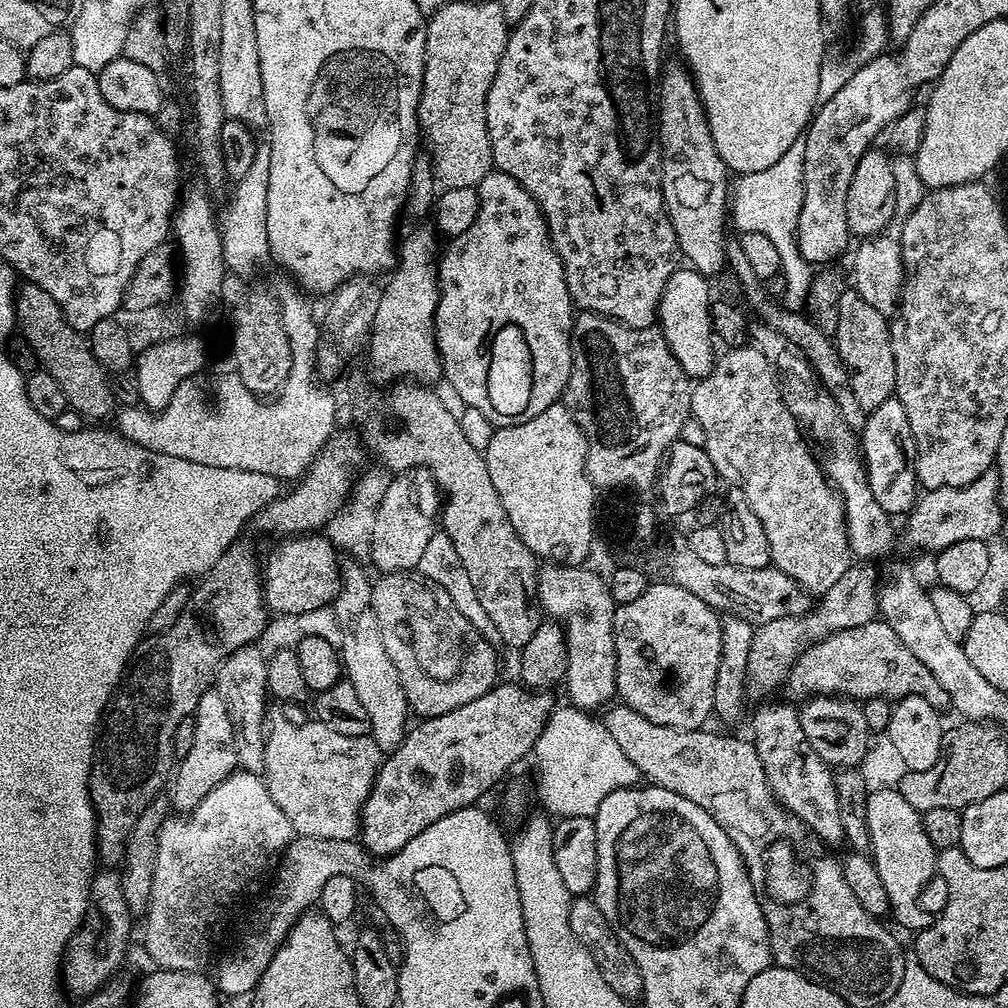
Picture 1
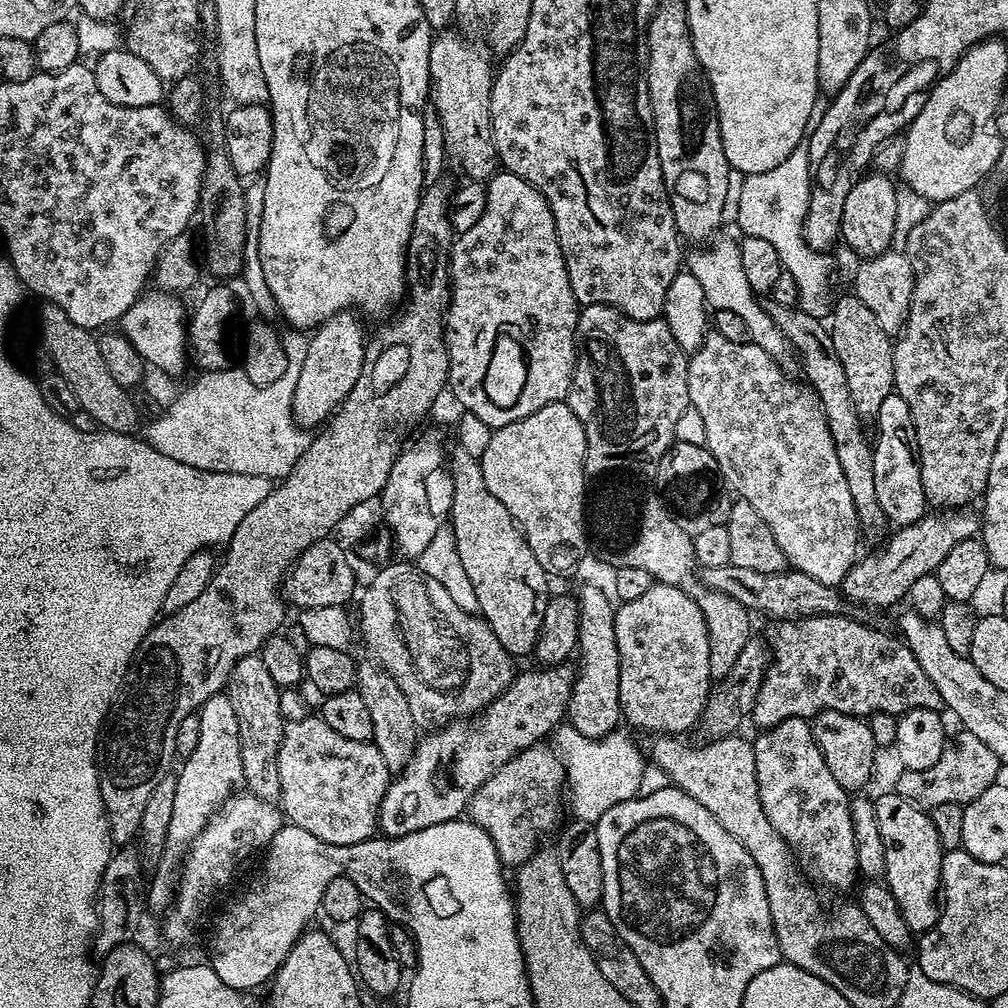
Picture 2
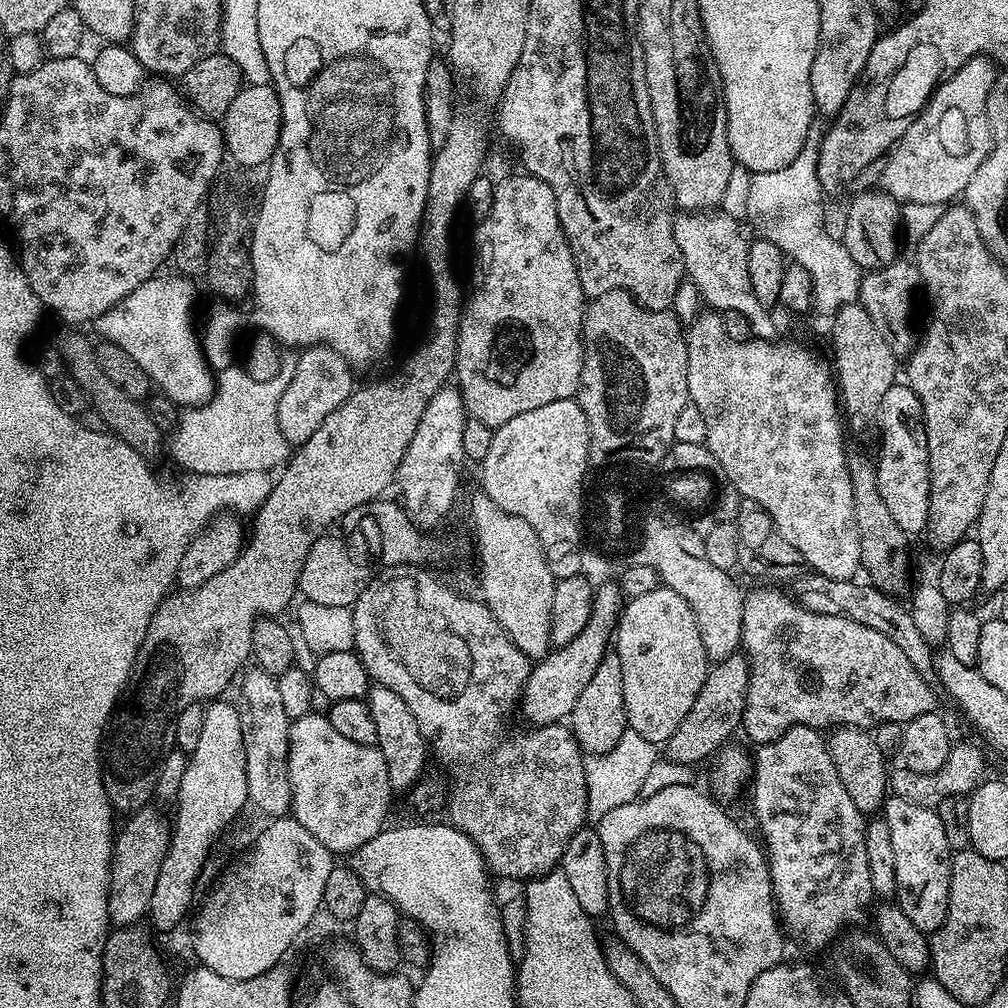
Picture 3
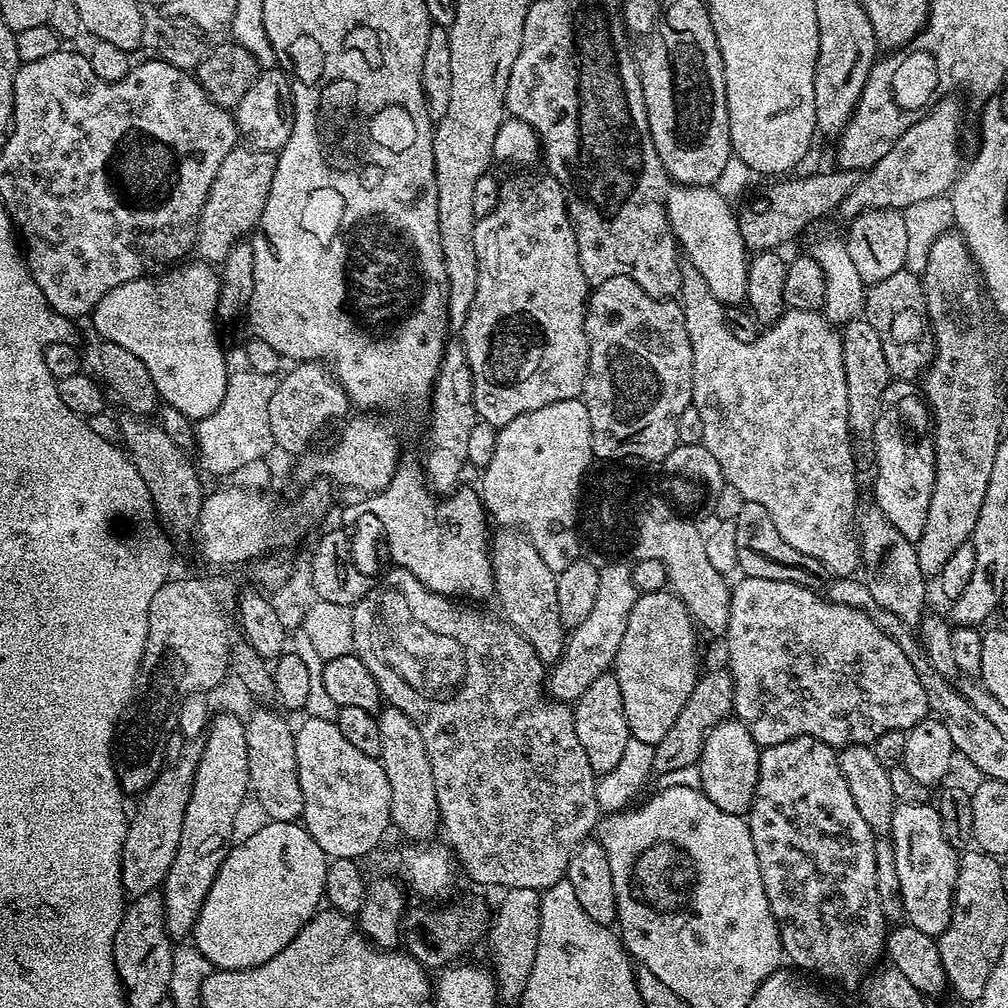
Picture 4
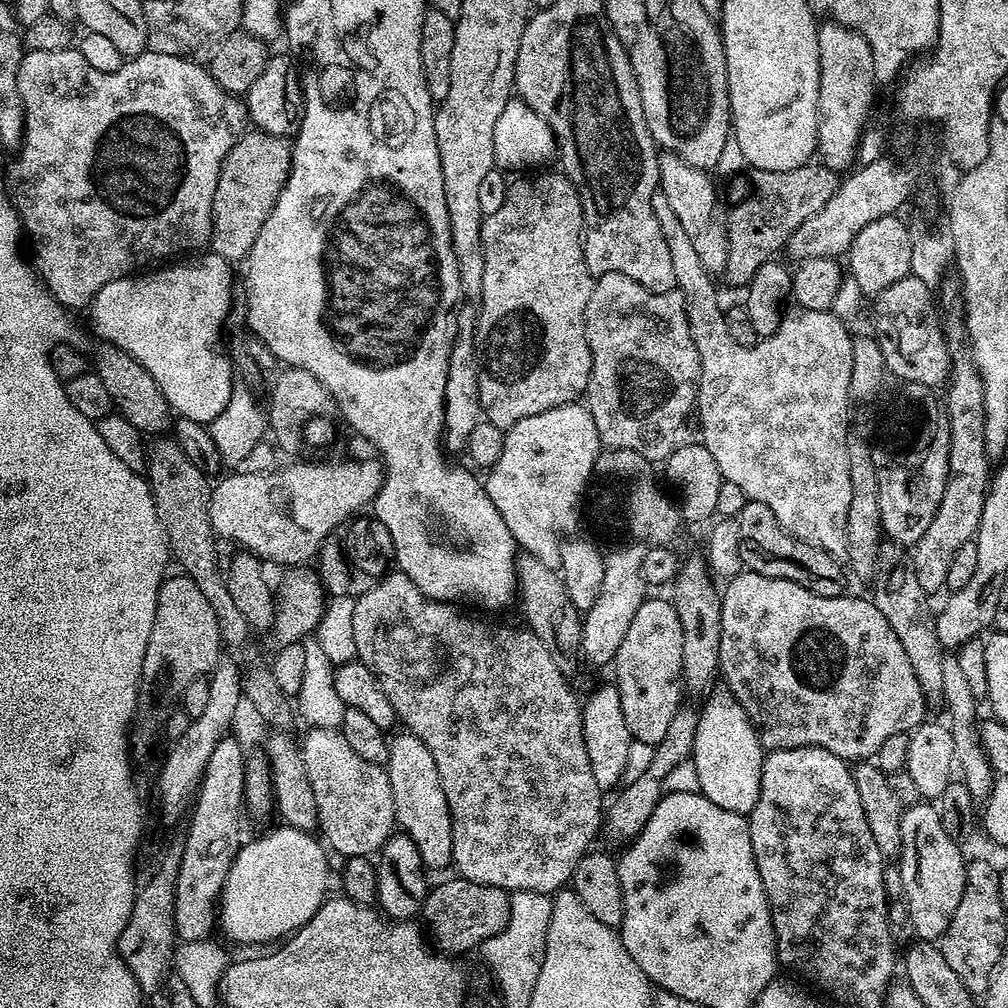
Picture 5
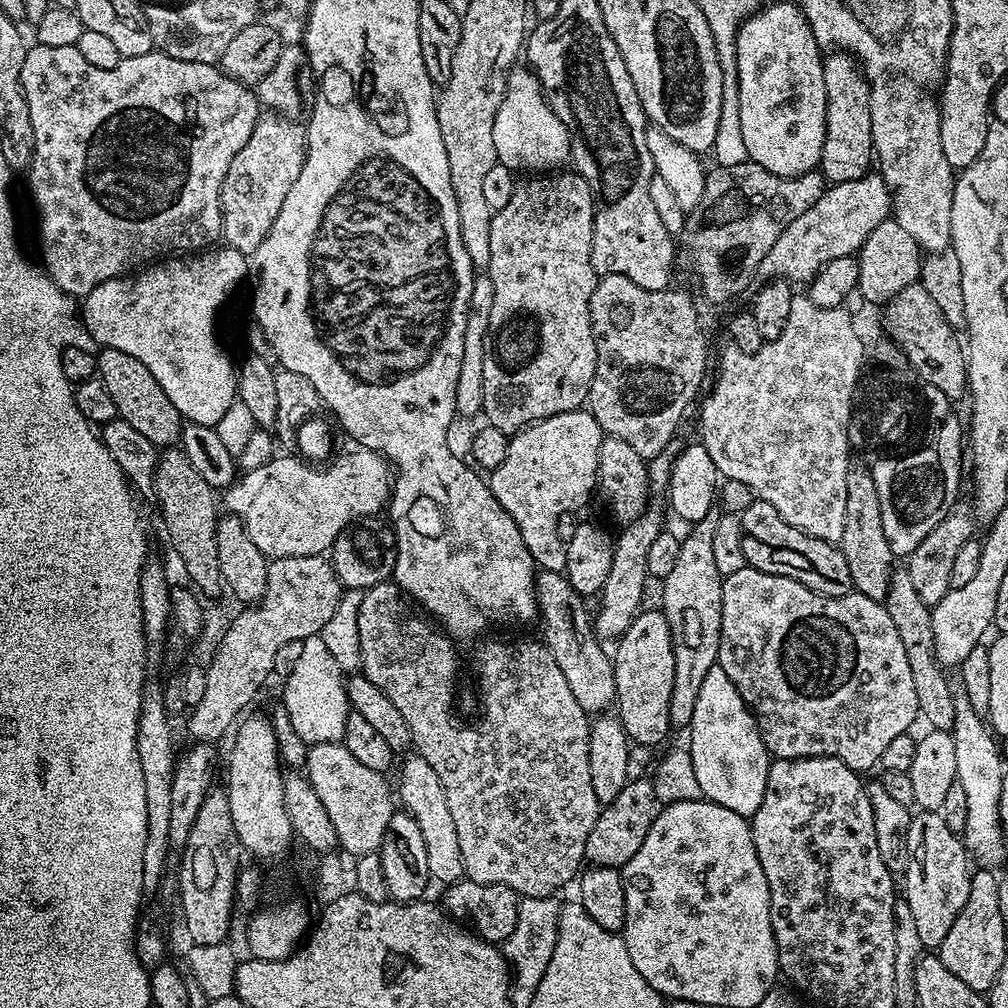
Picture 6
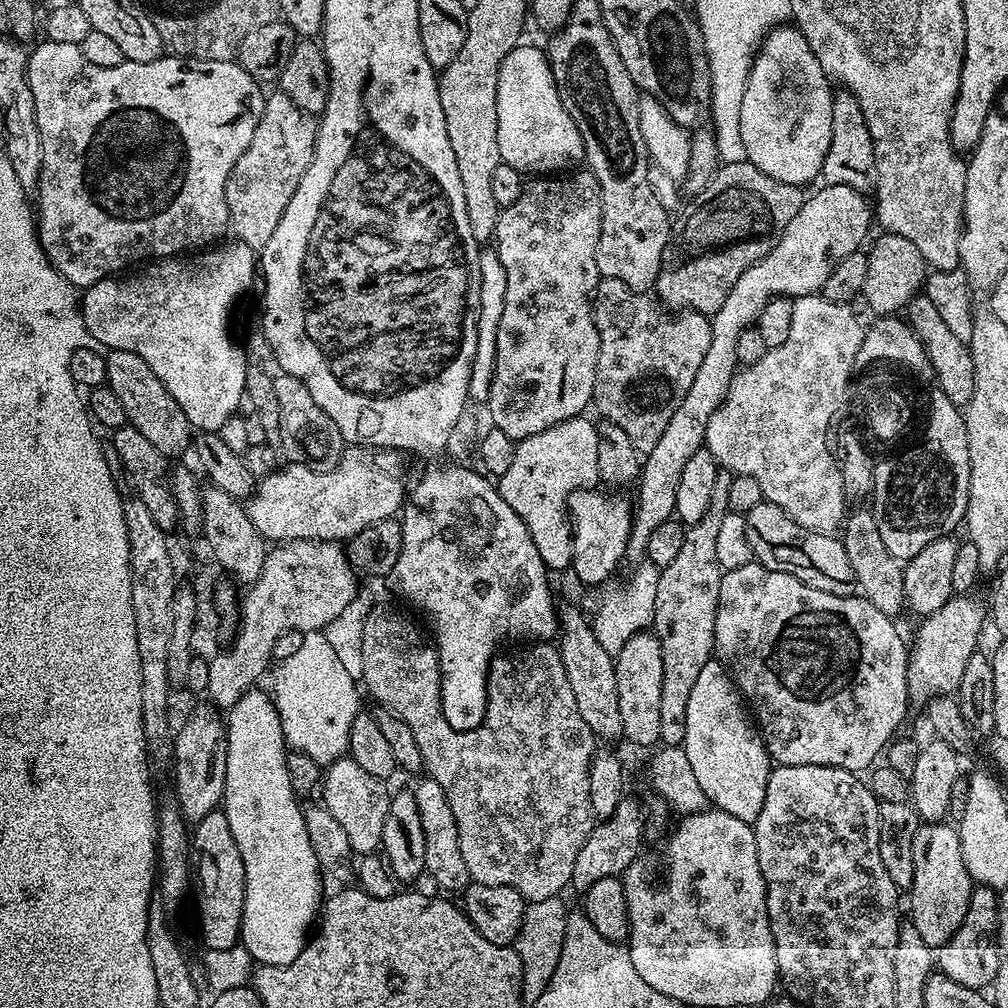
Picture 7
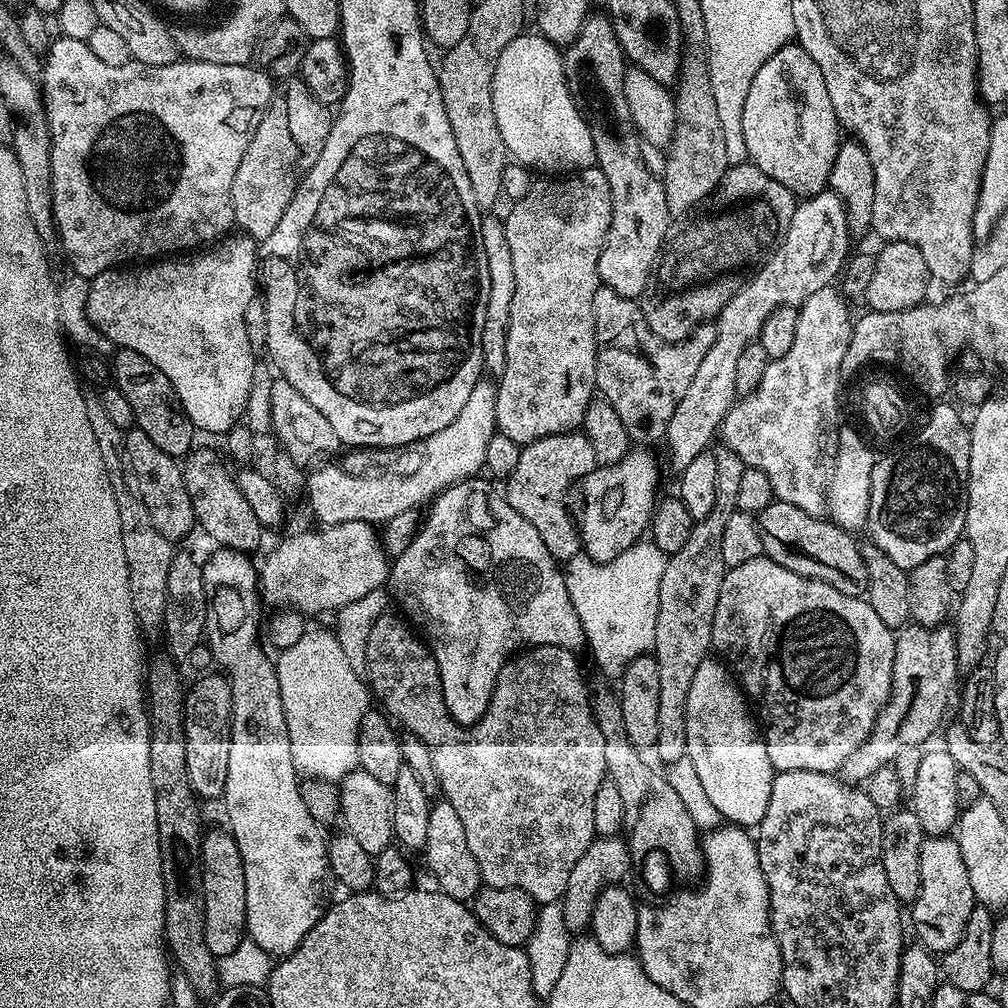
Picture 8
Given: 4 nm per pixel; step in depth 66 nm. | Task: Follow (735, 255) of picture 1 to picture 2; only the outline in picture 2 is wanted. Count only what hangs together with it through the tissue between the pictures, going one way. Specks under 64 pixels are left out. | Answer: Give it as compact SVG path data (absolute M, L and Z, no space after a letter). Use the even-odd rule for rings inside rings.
M770 296L761 299L763 309L782 334L789 338L793 351L796 352L801 365L801 373L806 374L805 381L815 391L828 420L831 436L834 438L838 462L841 463L850 496L854 500L855 514L859 518L861 531L865 534L878 534L884 526L884 511L878 505L878 494L874 483L874 451L871 441L864 434L863 421L857 414L857 408L851 399L850 388L847 385L846 370L839 361L838 350L834 347L831 331L822 320L814 315L806 314L797 307L784 307L780 302L774 302Z

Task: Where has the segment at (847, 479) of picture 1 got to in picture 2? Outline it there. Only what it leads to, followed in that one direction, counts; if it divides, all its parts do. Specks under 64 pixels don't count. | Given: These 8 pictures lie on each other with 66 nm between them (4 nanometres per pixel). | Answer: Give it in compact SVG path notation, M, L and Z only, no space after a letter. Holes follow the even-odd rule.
M716 238L707 246L700 246L697 252L687 253L687 271L698 278L698 283L702 285L704 291L704 302L712 310L731 310L733 314L739 314L742 322L746 322L748 339L756 344L770 358L776 360L777 366L782 371L789 374L796 374L801 371L801 365L793 346L782 330L775 325L774 319L766 314L761 304L761 297L750 290L750 282L746 278L744 267L742 266L742 254L740 253L739 243L733 240L720 240Z

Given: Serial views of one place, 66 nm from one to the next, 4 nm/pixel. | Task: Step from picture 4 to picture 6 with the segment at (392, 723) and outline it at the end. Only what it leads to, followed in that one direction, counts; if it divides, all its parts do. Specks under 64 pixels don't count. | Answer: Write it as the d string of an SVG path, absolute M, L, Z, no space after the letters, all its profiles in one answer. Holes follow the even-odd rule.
M419 754L407 757L408 761L400 768L400 788L398 784L398 800L412 816L422 832L426 842L427 865L433 881L440 886L457 884L465 879L462 866L462 849L458 847L458 830L454 830L454 818L450 814L450 805L446 803L446 790L442 782L438 782L438 774L434 774L434 766L426 762Z

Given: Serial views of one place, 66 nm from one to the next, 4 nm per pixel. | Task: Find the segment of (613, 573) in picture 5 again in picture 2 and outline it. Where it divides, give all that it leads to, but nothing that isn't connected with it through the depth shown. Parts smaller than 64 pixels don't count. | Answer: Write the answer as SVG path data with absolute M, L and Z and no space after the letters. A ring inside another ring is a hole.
M568 664L540 666L537 672L521 671L512 679L512 684L497 700L488 703L483 712L468 718L451 720L443 728L421 735L416 742L416 749L406 762L401 772L391 777L386 794L380 803L378 828L385 837L395 838L426 830L426 826L438 826L442 822L461 819L465 815L472 795L493 776L510 758L522 750L533 748L536 744L547 741L565 719L574 672Z

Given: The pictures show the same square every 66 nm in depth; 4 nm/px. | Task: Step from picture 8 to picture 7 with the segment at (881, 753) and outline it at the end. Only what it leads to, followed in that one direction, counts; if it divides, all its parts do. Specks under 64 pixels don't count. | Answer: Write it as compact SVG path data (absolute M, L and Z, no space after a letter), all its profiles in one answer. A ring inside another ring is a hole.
M956 594L942 606L942 610L934 610L934 614L923 617L919 621L920 629L916 637L910 640L908 653L908 698L913 705L927 705L938 696L955 693L962 682L962 674L966 671L966 662L970 662L972 653L977 651L980 631L986 628L986 608L975 600L972 594Z

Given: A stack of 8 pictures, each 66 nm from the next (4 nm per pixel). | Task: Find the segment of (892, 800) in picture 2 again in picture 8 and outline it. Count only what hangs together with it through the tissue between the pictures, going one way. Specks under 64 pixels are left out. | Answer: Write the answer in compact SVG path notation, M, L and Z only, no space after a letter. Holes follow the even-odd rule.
M951 835L933 836L925 839L922 846L922 886L918 890L918 898L910 905L912 912L912 928L916 931L915 939L933 954L943 954L954 950L958 942L962 942L962 934L966 934L966 922L970 922L970 914L977 908L976 895L970 886L970 874L966 870L966 862L962 862L960 844Z

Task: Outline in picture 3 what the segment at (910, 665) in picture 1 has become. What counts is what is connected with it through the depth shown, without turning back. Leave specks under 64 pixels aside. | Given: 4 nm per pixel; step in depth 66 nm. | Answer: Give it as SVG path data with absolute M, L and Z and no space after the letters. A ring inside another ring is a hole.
M776 586L764 587L768 588L756 588L752 593L749 591L745 595L744 609L742 610L740 643L743 655L748 658L748 689L744 695L742 732L745 732L753 740L753 745L759 746L770 742L774 738L778 738L787 728L793 728L796 724L810 726L817 730L825 730L824 728L832 730L837 726L871 730L886 722L898 722L906 725L914 718L918 718L918 714L937 711L936 696L932 693L933 685L926 683L922 674L918 674L918 670L914 670L914 666L910 666L910 658L906 658L906 654L902 654L902 650L898 650L898 646L894 646L894 642L890 642L890 638L886 638L882 634L878 634L878 630L870 630L870 626L862 626L862 622L854 622L850 618L831 616L830 614L814 614L810 610L800 607L787 591L779 592L776 589L779 587Z

